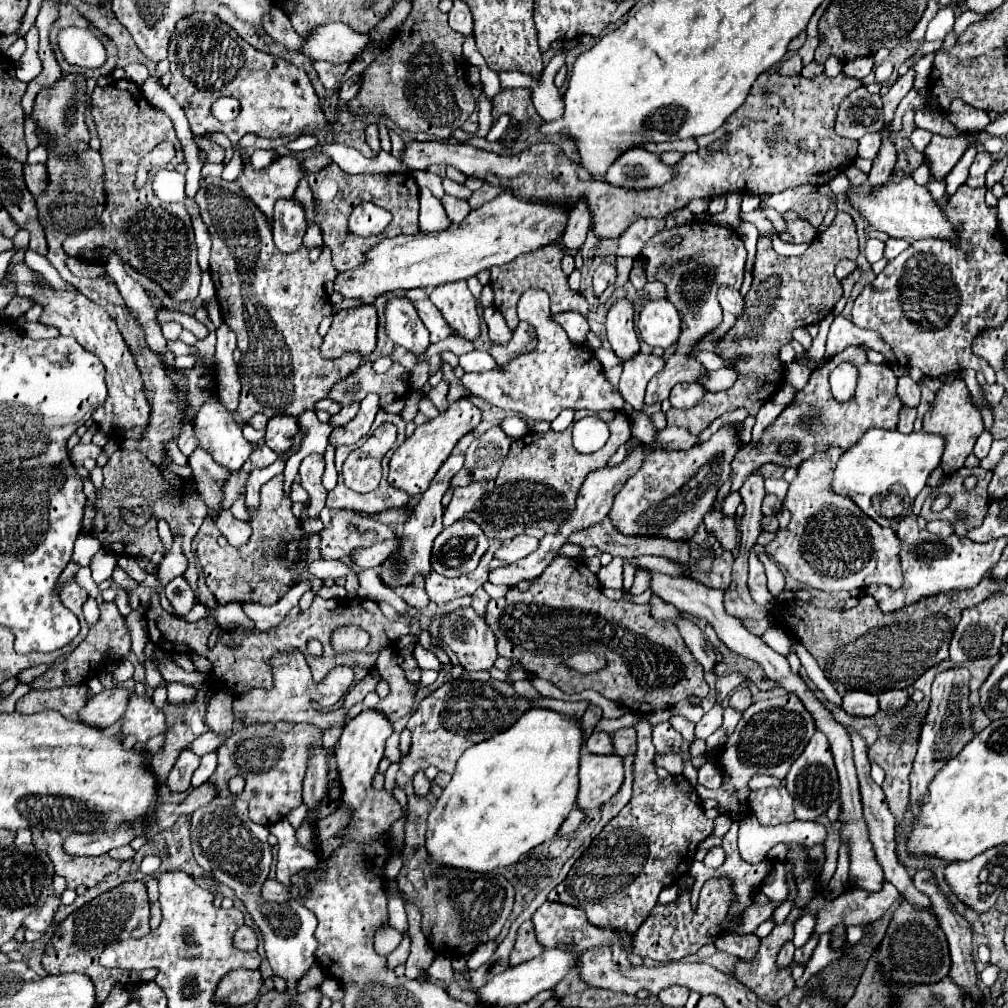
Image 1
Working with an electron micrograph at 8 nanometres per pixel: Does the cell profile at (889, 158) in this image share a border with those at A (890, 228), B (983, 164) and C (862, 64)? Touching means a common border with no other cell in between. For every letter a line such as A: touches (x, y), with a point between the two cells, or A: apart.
A: touches (877, 185)
B: apart
C: apart

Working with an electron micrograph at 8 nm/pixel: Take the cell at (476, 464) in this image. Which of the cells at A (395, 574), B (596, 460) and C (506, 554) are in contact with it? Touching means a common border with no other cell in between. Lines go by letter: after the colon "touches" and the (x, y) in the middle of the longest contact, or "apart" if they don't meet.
A: touches (458, 471)
B: touches (490, 479)
C: apart

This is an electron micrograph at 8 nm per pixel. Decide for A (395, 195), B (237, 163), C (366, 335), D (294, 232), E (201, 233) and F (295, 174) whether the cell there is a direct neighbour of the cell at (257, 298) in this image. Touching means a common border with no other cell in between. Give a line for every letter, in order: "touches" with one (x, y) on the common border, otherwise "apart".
A: touches (331, 258)
B: touches (227, 180)
C: touches (337, 357)
D: touches (276, 245)
E: touches (210, 240)
F: touches (252, 201)

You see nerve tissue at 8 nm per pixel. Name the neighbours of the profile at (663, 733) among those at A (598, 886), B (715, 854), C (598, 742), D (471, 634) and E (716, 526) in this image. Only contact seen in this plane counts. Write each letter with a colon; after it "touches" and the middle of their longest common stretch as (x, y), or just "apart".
A: touches (652, 741)
B: apart
C: apart
D: apart
E: apart

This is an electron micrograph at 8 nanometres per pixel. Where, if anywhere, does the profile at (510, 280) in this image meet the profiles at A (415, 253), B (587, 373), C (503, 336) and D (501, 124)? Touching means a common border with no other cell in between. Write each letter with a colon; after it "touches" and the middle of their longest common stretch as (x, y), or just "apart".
A: touches (520, 256)
B: touches (533, 288)
C: touches (503, 316)
D: apart

